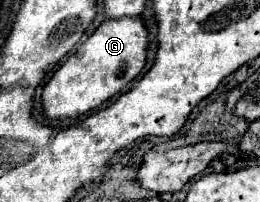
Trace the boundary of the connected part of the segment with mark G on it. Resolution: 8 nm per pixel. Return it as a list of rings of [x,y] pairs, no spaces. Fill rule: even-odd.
[[[125,16],[119,20],[105,20],[77,52],[53,74],[43,88],[43,110],[49,118],[75,118],[83,116],[115,94],[119,94],[131,80],[139,76],[147,64],[149,32],[141,16]]]

